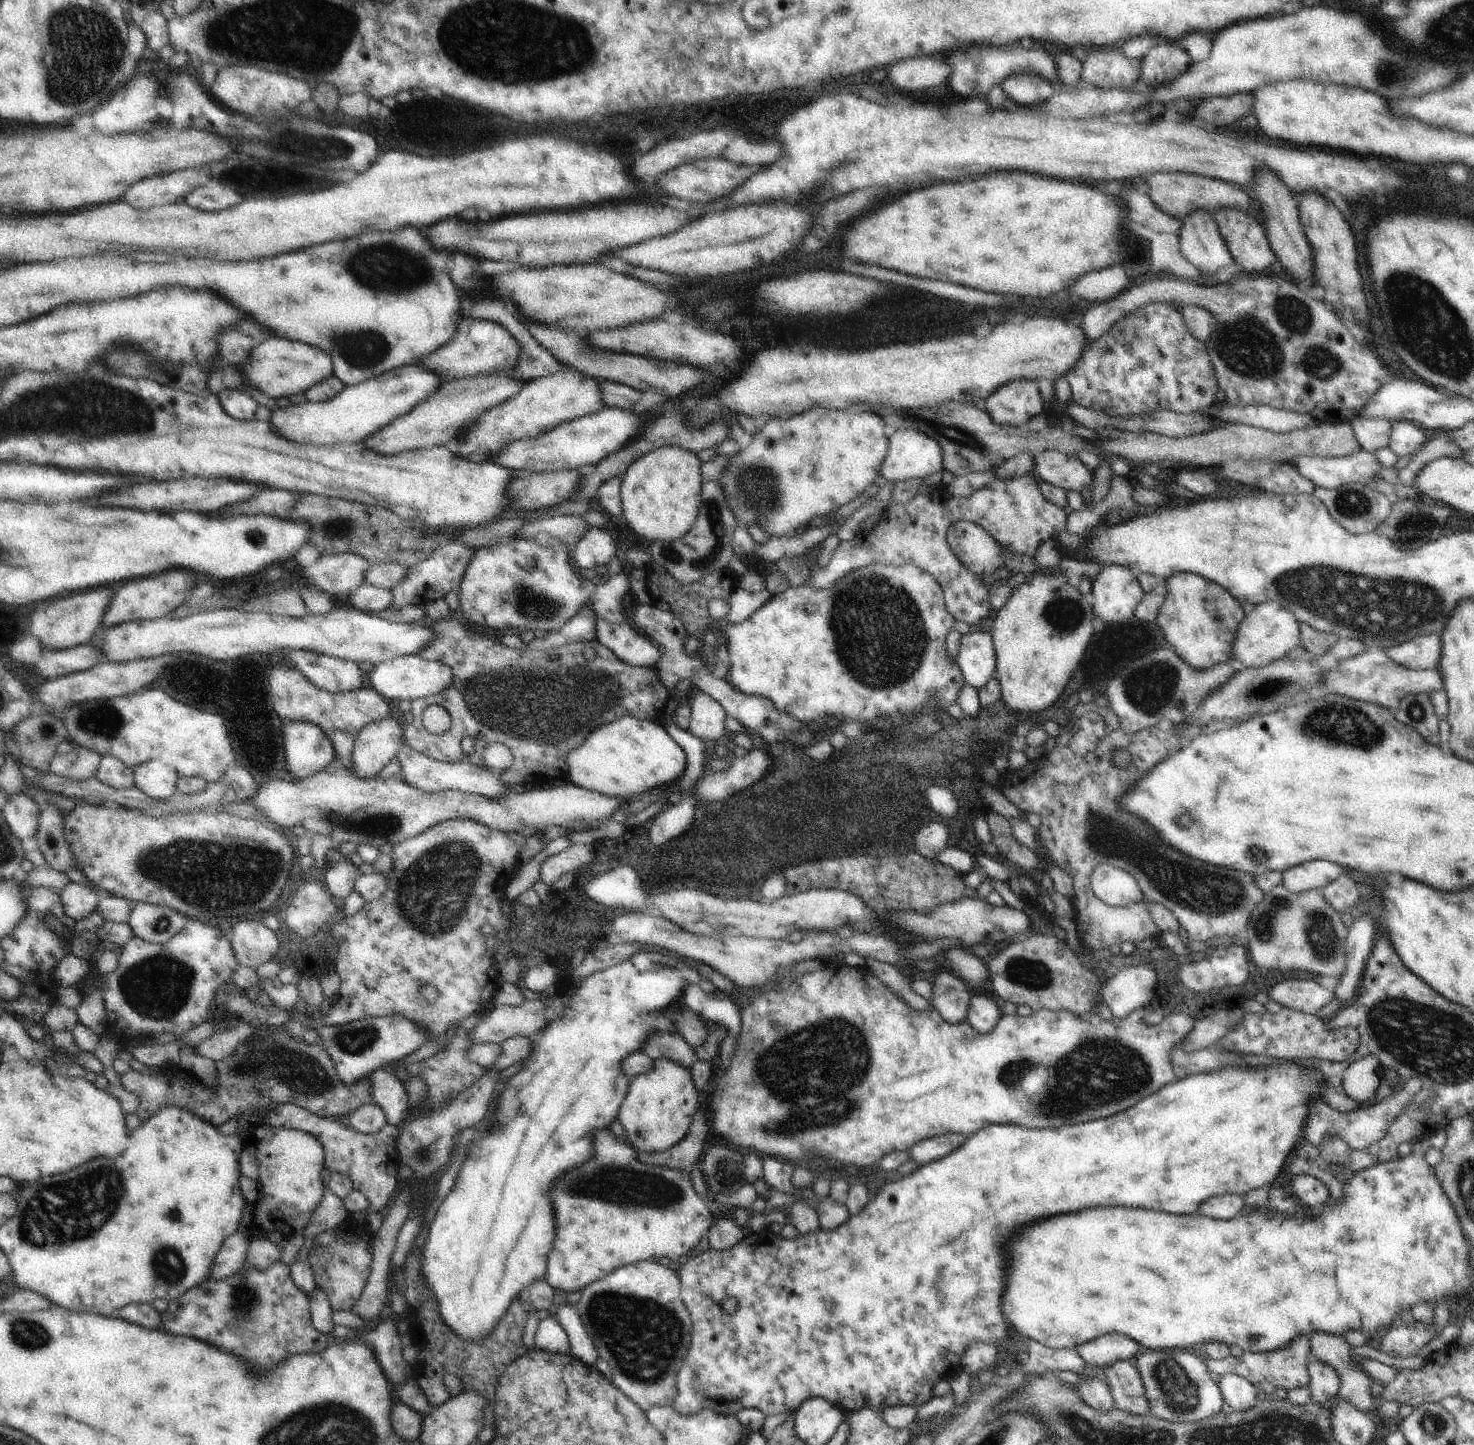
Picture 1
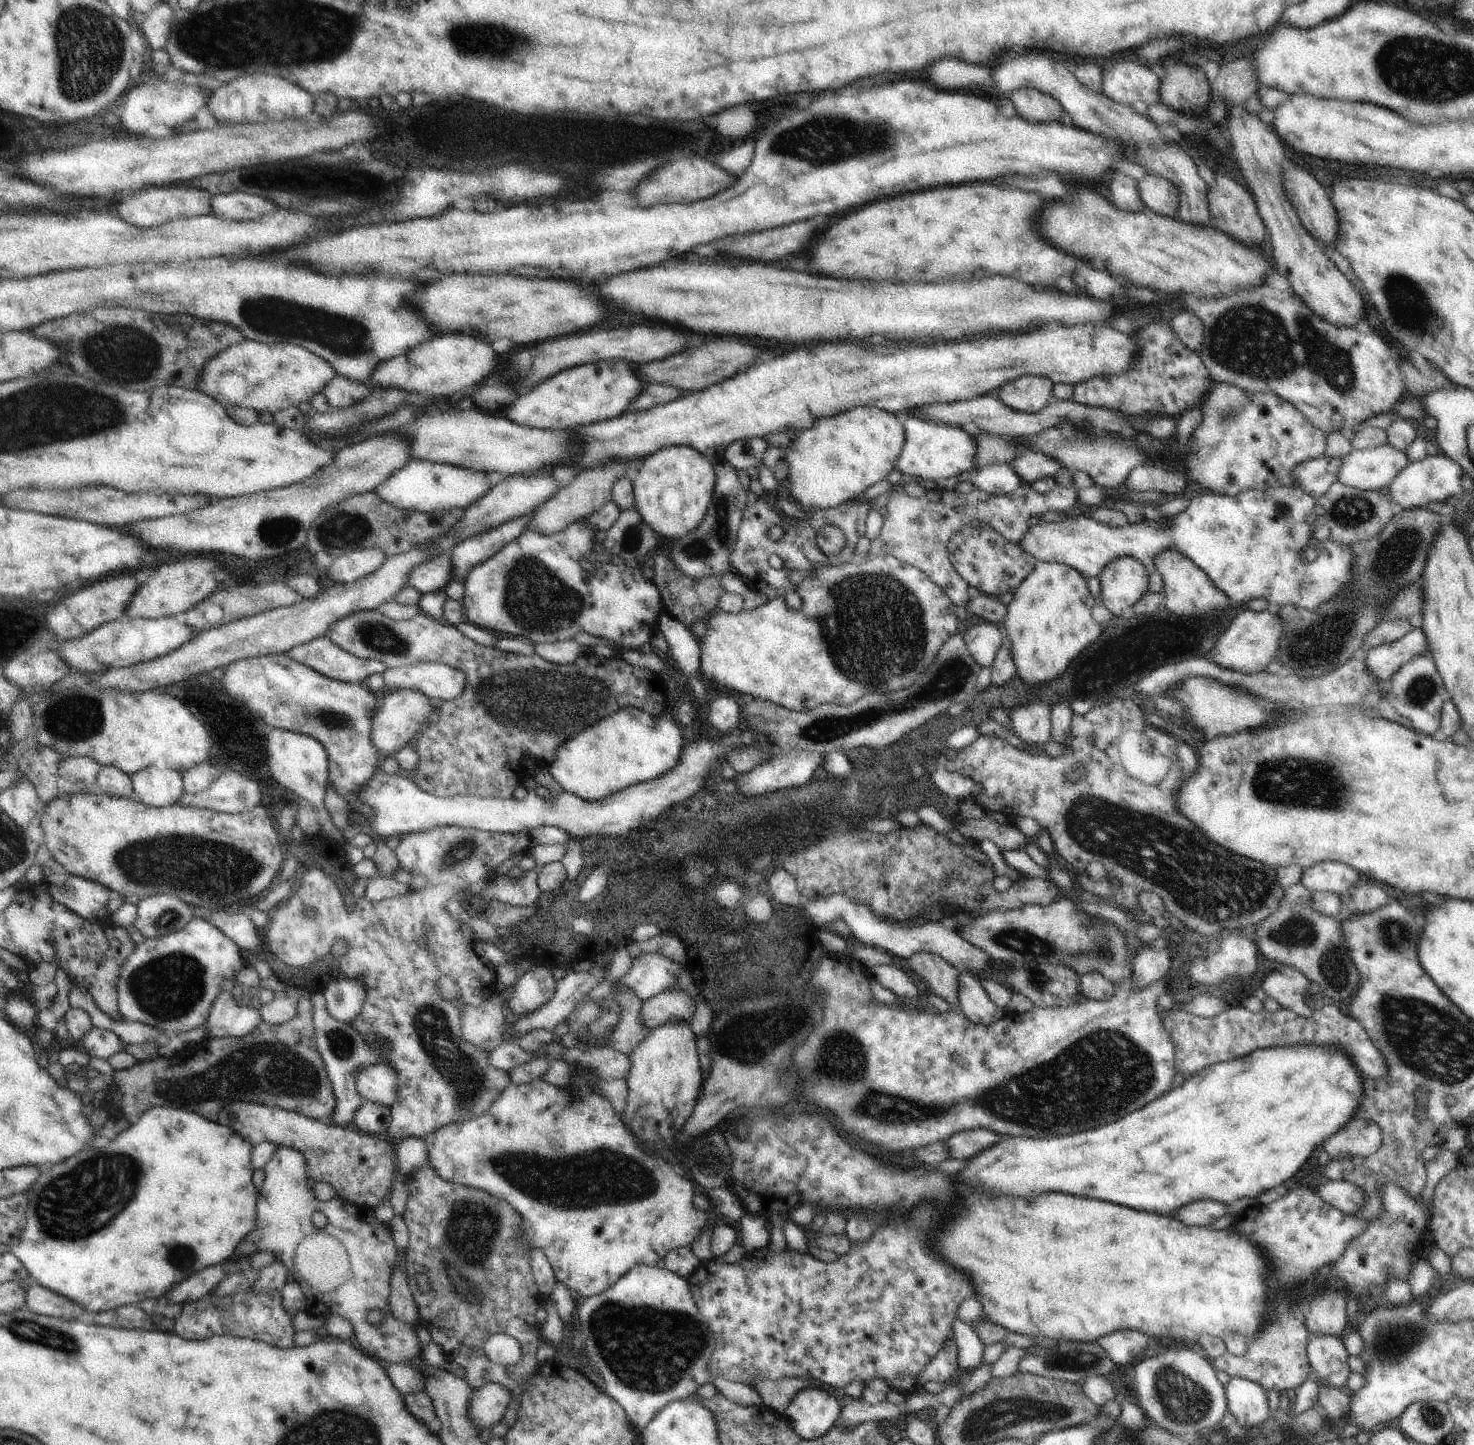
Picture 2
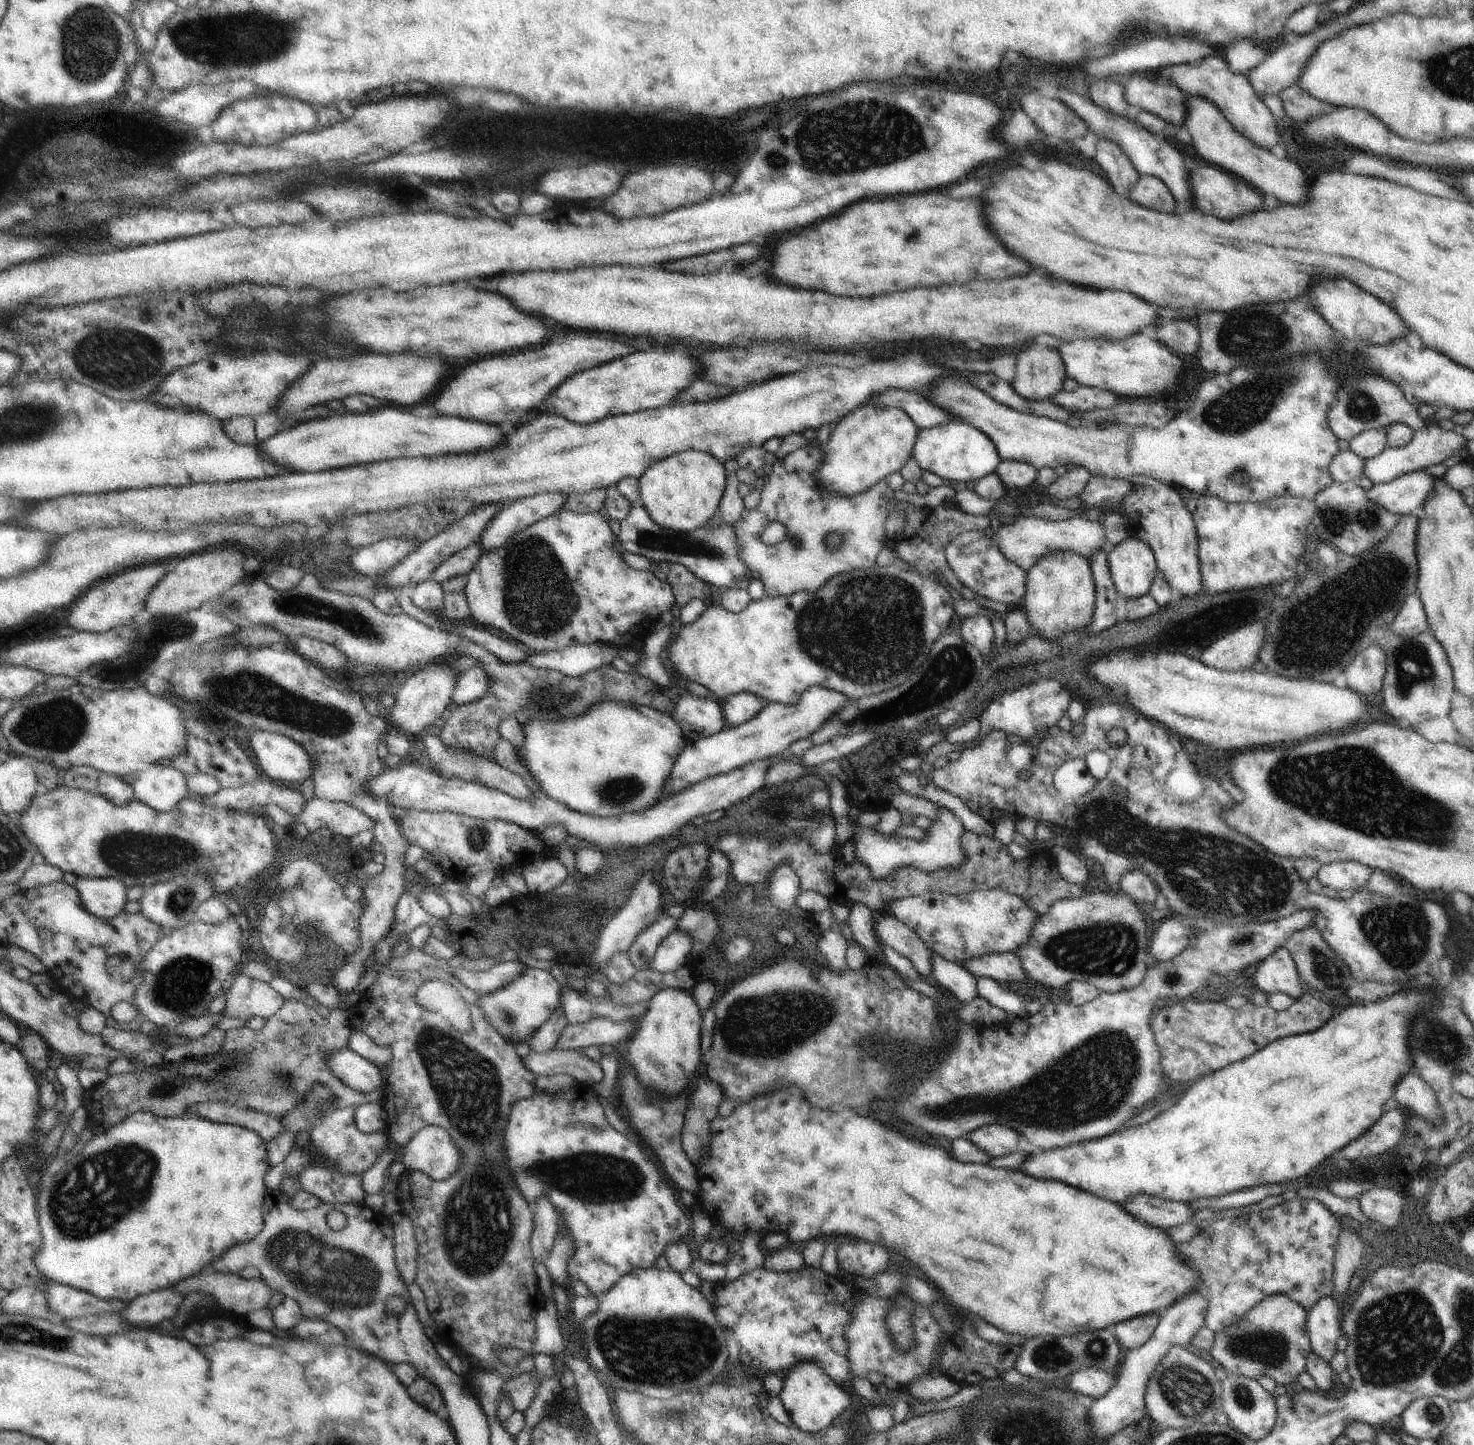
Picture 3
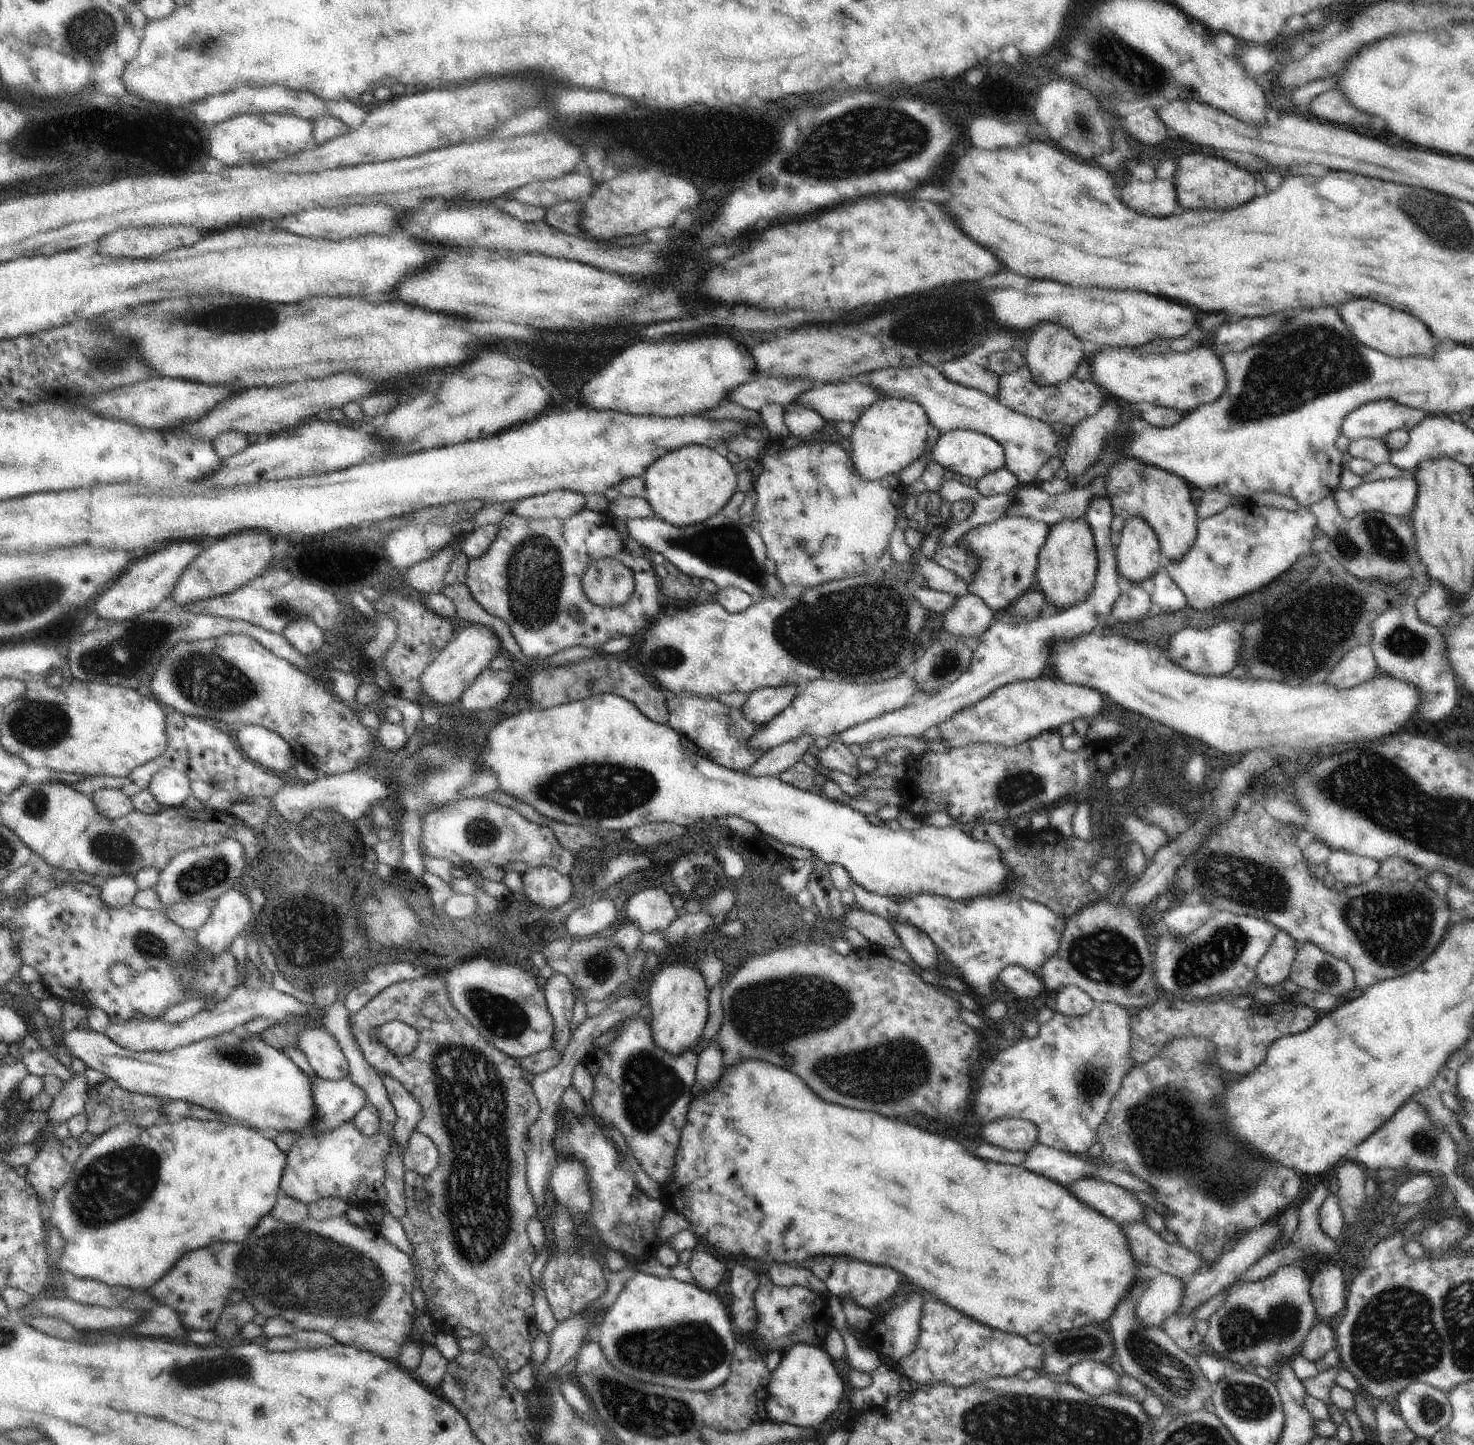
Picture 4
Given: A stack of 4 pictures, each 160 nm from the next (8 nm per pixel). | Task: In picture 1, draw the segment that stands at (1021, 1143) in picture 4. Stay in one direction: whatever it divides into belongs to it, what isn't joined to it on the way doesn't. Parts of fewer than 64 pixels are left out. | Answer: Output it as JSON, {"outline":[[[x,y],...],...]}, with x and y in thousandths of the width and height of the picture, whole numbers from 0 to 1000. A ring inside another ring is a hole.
{"outline":[[[642,785],[642,786],[635,786],[624,790],[623,793],[619,794],[619,803],[624,806],[630,806],[638,801],[642,801],[646,799],[646,796],[650,796],[657,788],[653,785]]]}

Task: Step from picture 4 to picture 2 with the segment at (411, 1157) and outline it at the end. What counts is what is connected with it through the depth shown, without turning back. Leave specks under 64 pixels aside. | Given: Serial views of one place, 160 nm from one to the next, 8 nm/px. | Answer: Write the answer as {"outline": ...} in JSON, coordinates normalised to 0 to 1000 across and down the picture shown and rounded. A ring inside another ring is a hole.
{"outline":[[[367,747],[362,747],[356,750],[345,750],[345,753],[341,756],[341,758],[338,761],[335,761],[336,764],[327,772],[319,776],[312,776],[304,778],[292,785],[290,788],[290,806],[296,810],[296,812],[303,817],[313,821],[322,821],[326,824],[331,824],[334,826],[336,826],[338,829],[342,829],[349,837],[351,837],[354,840],[354,843],[357,846],[360,846],[360,850],[362,853],[362,858],[360,861],[365,862],[369,866],[377,885],[383,889],[386,893],[393,895],[397,898],[406,896],[415,889],[418,889],[429,876],[433,875],[438,875],[440,876],[447,876],[450,870],[458,864],[469,862],[471,858],[476,853],[476,851],[480,846],[480,841],[479,837],[474,837],[471,835],[471,822],[468,817],[465,816],[463,810],[463,812],[457,810],[455,806],[453,807],[449,801],[446,801],[445,799],[442,799],[438,794],[435,795],[431,792],[431,787],[427,781],[421,776],[421,772],[419,772],[415,768],[415,764],[408,760],[407,757],[400,756],[400,754],[396,754],[396,758],[393,757],[393,760],[388,760],[384,754],[381,754],[379,752],[371,750]]]}

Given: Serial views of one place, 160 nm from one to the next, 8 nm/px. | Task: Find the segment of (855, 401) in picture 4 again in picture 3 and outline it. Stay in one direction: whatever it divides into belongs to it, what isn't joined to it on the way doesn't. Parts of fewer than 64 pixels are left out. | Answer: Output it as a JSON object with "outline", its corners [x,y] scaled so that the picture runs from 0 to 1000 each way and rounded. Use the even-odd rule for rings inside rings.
{"outline":[[[601,269],[592,273],[589,279],[613,284],[623,297],[630,297],[649,290],[642,284],[634,282],[627,273],[613,269]]]}

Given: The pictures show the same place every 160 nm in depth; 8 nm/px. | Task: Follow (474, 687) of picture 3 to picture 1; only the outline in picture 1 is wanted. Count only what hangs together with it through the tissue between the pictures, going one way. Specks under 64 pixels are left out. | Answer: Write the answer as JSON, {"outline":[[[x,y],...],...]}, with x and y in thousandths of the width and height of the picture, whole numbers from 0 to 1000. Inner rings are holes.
{"outline":[[[274,453],[264,457],[256,459],[254,464],[251,465],[251,472],[252,476],[255,477],[260,482],[265,484],[278,484],[288,484],[296,482],[301,478],[303,478],[307,471],[307,464],[298,457],[288,456],[285,453]]]}

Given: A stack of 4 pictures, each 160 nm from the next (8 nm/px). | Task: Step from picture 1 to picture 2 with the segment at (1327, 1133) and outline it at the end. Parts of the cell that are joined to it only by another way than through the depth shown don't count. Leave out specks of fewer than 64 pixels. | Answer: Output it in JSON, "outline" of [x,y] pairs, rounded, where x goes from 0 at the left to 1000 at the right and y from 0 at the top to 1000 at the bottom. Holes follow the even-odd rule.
{"outline":[[[917,774],[909,783],[901,788],[896,794],[898,794],[902,800],[915,799],[927,801],[936,795],[938,788],[938,782],[934,776],[928,774]]]}

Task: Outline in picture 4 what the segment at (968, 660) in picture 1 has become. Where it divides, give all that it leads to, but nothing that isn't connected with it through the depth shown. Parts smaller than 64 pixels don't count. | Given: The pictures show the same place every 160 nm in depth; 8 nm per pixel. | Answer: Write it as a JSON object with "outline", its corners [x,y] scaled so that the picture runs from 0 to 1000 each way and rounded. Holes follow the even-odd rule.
{"outline":[[[658,410],[651,412],[639,426],[640,436],[657,443],[664,443],[676,427],[666,414]]]}

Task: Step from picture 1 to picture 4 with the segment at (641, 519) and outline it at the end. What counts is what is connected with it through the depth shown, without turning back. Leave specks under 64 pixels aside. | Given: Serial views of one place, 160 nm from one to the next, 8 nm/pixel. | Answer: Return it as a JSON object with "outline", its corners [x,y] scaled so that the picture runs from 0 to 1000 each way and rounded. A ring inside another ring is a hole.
{"outline":[[[480,308],[463,309],[442,320],[437,328],[438,346],[446,359],[459,365],[472,363],[485,356],[495,347],[499,340],[499,327],[490,311]]]}

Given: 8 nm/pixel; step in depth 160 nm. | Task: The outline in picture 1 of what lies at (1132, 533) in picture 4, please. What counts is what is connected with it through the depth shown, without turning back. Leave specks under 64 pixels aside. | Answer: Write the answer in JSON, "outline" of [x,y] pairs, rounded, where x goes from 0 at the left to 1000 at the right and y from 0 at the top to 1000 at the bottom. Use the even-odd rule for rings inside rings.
{"outline":[[[758,390],[749,392],[742,402],[740,410],[742,425],[752,433],[765,430],[777,411],[771,397],[765,392]]]}

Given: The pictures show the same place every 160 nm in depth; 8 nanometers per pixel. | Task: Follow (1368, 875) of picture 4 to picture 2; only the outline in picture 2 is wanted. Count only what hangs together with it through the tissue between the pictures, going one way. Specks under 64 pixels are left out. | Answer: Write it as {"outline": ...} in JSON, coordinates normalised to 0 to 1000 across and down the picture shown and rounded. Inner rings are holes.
{"outline":[[[896,597],[883,603],[882,612],[891,619],[904,617],[911,619],[918,617],[923,611],[923,604],[920,601],[909,597]]]}

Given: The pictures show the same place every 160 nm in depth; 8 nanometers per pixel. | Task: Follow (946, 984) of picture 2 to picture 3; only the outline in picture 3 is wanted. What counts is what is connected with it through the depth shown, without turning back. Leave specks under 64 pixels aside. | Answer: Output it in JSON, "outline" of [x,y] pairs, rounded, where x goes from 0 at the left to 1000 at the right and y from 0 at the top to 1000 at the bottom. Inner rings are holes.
{"outline":[[[598,631],[594,637],[594,646],[599,653],[602,653],[604,656],[617,663],[624,675],[632,678],[632,660],[634,659],[615,639]]]}

